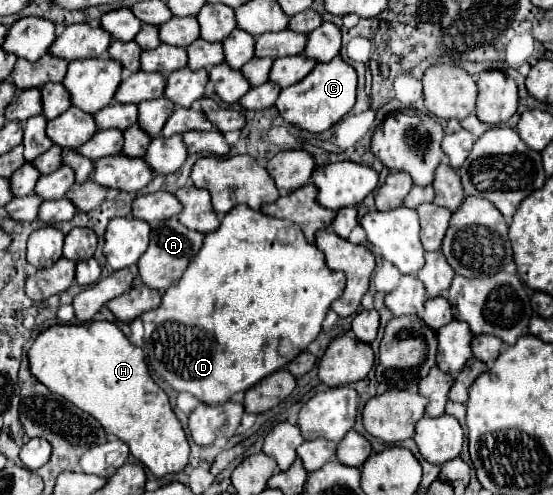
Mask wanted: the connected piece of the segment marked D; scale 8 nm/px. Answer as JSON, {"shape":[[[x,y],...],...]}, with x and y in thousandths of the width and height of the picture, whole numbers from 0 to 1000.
{"shape":[[[425,414],[400,446],[400,459],[392,467],[382,467],[371,475],[367,499],[360,503],[360,511],[353,515],[353,523],[342,531],[338,547],[331,552],[327,568],[302,584],[291,608],[291,620],[280,628],[266,628],[255,636],[259,657],[262,657],[262,713],[269,721],[273,741],[291,754],[291,762],[316,786],[316,790],[342,790],[345,798],[353,798],[360,810],[367,814],[407,814],[414,810],[425,794],[432,790],[447,790],[450,782],[458,782],[461,774],[468,774],[472,766],[479,766],[483,758],[512,745],[526,725],[533,725],[541,713],[548,713],[555,705],[555,697],[573,685],[577,669],[580,669],[580,653],[599,620],[599,612],[617,600],[624,584],[624,552],[620,547],[602,547],[591,539],[588,531],[588,515],[562,491],[555,491],[548,467],[526,451],[526,446],[512,446],[512,442],[497,442],[486,434],[476,434],[472,426],[458,426],[447,414]]]}

